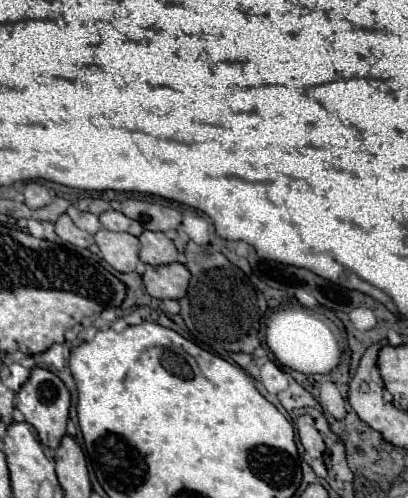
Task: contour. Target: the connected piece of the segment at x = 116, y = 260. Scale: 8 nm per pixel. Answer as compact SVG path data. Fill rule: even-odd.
M102 229L96 233L96 245L100 247L102 259L116 271L132 273L136 269L140 241L134 235Z

